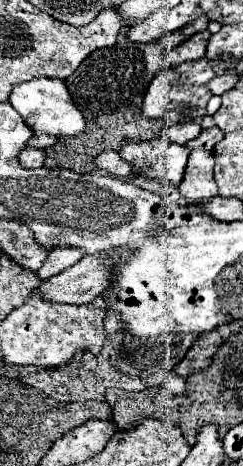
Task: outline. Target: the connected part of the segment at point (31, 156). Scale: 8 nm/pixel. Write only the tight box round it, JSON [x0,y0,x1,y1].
[18,147,44,169]

